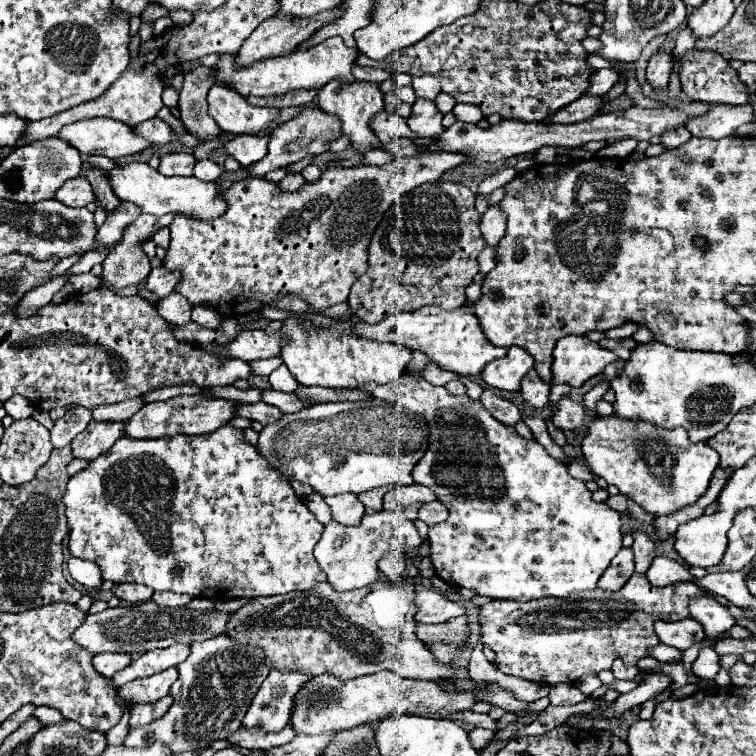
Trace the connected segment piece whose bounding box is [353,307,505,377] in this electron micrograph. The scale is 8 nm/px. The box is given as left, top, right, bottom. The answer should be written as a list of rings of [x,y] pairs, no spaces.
[[[423,307],[417,311],[401,311],[397,315],[383,319],[377,325],[357,321],[353,325],[353,333],[357,337],[373,339],[379,343],[391,343],[391,341],[401,343],[411,351],[425,353],[441,369],[447,369],[447,371],[453,371],[459,375],[467,375],[467,377],[481,375],[485,365],[489,365],[493,359],[497,359],[505,353],[505,349],[499,349],[485,339],[483,331],[479,329],[479,321],[477,321],[475,313],[469,309],[463,309],[463,307],[453,309],[453,311],[443,311],[443,309],[435,309],[435,307]]]

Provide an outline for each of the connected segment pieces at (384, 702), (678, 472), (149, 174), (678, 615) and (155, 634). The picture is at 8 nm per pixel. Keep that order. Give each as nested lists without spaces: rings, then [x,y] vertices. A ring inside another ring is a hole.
[[[379,671],[365,677],[355,677],[341,681],[333,675],[317,675],[307,681],[299,689],[293,701],[291,711],[291,727],[295,733],[303,735],[319,735],[327,731],[341,731],[353,725],[361,725],[367,721],[375,721],[389,713],[401,711],[409,713],[413,705],[427,705],[431,711],[459,711],[469,709],[475,705],[471,693],[449,693],[437,681],[419,681],[419,679],[405,679],[391,671]]]
[[[597,417],[589,423],[583,457],[595,475],[615,485],[653,517],[675,513],[693,505],[707,489],[719,455],[707,443],[691,445],[685,429],[655,429],[641,421],[619,421],[619,417]]]
[[[133,161],[127,165],[117,165],[105,173],[113,193],[125,201],[137,205],[143,213],[165,215],[165,213],[185,213],[197,219],[213,219],[225,211],[225,201],[219,197],[217,183],[203,183],[197,177],[165,177],[147,163]]]
[[[635,573],[619,591],[603,591],[603,589],[593,589],[591,593],[579,593],[575,597],[567,597],[567,601],[559,601],[555,597],[543,597],[543,599],[535,599],[535,601],[499,601],[499,599],[493,599],[485,605],[479,607],[479,627],[481,627],[481,641],[483,645],[491,647],[495,651],[495,655],[499,657],[497,661],[497,669],[501,669],[503,673],[507,675],[517,675],[521,679],[527,679],[527,681],[537,681],[537,683],[545,683],[545,685],[555,685],[555,683],[577,683],[579,679],[583,679],[585,675],[597,675],[599,671],[603,669],[611,669],[613,661],[615,659],[621,659],[623,663],[627,665],[637,665],[639,659],[647,657],[649,655],[649,649],[657,647],[659,645],[659,637],[655,635],[653,631],[653,623],[663,619],[663,621],[679,621],[679,619],[685,619],[685,617],[691,617],[689,615],[689,601],[691,599],[701,599],[701,597],[709,597],[709,599],[715,599],[715,595],[711,591],[705,591],[703,587],[699,587],[697,583],[693,581],[679,581],[679,583],[673,583],[673,585],[665,585],[665,587],[655,587],[649,583],[649,579],[645,575],[639,575]]]
[[[145,601],[131,607],[108,607],[103,613],[87,615],[83,625],[73,631],[73,641],[83,647],[85,651],[99,655],[105,651],[111,653],[145,653],[157,647],[169,647],[173,643],[187,643],[193,641],[205,641],[215,635],[225,633],[229,613],[217,613],[213,609],[209,611],[193,611],[185,607],[159,607],[153,601]]]

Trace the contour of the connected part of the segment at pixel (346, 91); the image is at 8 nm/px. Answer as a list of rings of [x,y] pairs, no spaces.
[[[331,81],[331,85],[325,85],[319,93],[317,93],[317,107],[329,115],[335,115],[339,117],[341,121],[341,135],[343,137],[349,137],[351,141],[351,147],[365,155],[367,151],[373,151],[373,149],[379,149],[381,143],[375,135],[375,131],[371,129],[371,121],[377,113],[383,111],[383,95],[381,91],[377,89],[377,83],[367,83],[367,81],[353,81],[351,85],[345,85],[341,91],[339,91],[339,83],[337,81]]]

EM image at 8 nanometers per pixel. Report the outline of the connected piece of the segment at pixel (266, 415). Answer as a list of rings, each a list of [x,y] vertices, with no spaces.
[[[259,401],[259,403],[241,403],[237,415],[241,415],[241,417],[249,417],[249,419],[253,419],[253,421],[259,421],[259,423],[267,425],[267,423],[277,421],[283,413],[281,413],[277,407]]]

